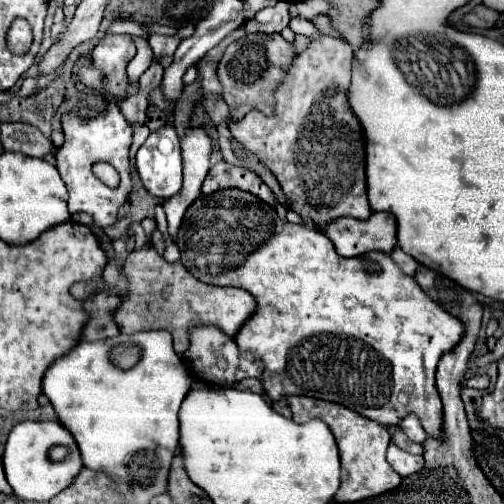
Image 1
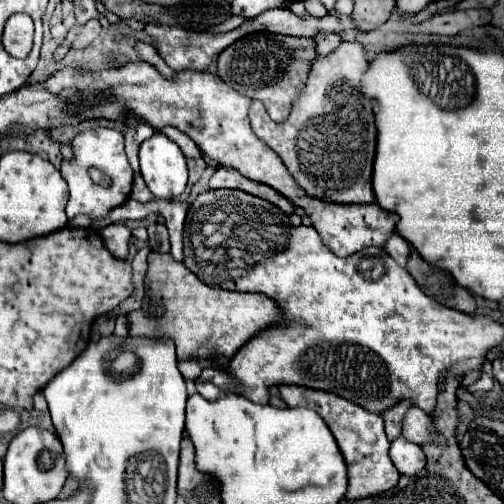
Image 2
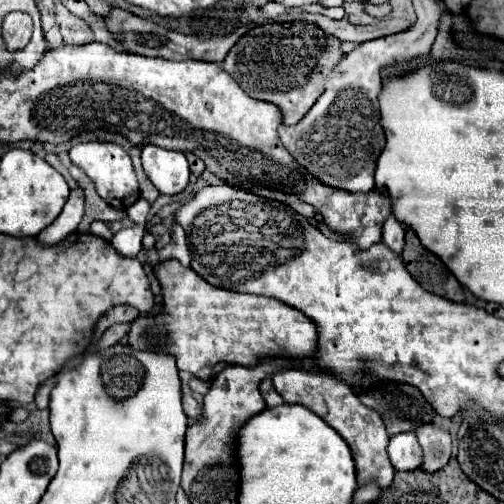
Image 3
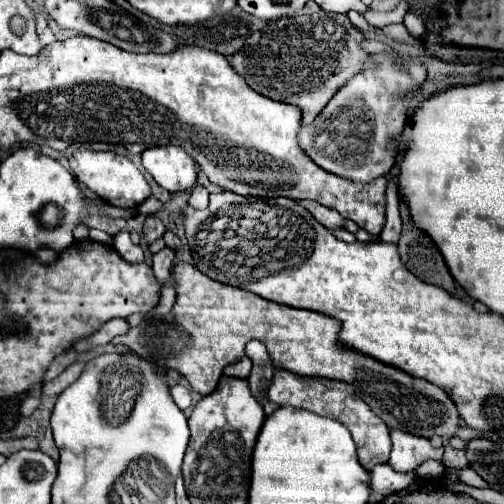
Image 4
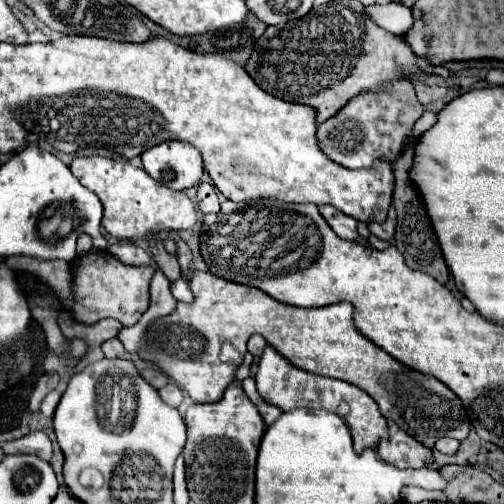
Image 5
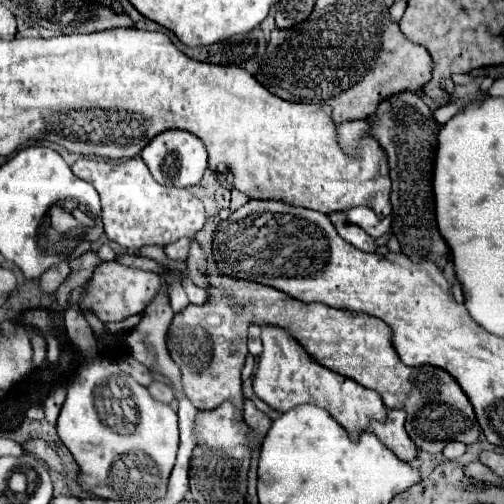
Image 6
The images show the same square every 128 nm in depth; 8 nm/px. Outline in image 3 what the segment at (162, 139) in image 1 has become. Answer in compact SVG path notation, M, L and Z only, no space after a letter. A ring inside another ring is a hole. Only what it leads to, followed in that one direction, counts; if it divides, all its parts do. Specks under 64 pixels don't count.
M154 144L142 148L142 166L160 194L180 194L188 186L188 160L178 150L166 150ZM139 198L132 206L126 209L128 217L136 224L146 224L151 204Z

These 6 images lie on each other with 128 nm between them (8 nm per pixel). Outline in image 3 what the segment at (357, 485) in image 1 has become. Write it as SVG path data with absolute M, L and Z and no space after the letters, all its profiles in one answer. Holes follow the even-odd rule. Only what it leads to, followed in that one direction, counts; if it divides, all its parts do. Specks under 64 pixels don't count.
M282 370L272 376L276 392L284 398L286 404L302 404L316 412L328 426L332 426L350 446L354 464L356 464L356 480L358 486L366 486L368 482L376 482L378 488L388 488L394 480L394 466L388 460L386 446L388 434L384 428L382 418L372 410L366 408L360 398L352 392L350 386L326 376L322 372L306 372L306 370Z

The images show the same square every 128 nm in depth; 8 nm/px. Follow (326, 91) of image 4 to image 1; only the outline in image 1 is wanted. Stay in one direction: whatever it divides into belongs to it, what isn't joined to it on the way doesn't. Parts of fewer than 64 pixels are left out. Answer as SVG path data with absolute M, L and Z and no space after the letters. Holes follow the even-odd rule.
M252 34L242 36L234 40L220 64L218 64L218 78L222 82L224 100L230 106L232 118L238 122L248 114L250 110L260 110L262 114L272 114L272 96L276 90L276 84L284 78L284 72L294 60L294 48L290 42L286 42L280 34Z

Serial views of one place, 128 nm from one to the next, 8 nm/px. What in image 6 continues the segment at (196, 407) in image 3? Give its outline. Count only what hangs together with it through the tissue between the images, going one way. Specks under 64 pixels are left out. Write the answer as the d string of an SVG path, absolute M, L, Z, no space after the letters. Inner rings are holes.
M152 382L152 384L148 386L148 390L150 390L150 394L152 394L156 400L160 400L160 402L164 402L164 404L170 404L170 402L174 400L174 388L168 386L168 384L164 384L164 382Z

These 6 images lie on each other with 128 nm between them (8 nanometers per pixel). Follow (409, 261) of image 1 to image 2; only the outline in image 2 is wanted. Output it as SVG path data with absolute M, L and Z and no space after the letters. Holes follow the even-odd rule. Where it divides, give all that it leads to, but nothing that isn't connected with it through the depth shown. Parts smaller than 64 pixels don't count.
M392 234L392 238L388 240L386 244L386 252L400 264L400 266L406 266L406 260L410 256L410 246L398 236L398 234Z

